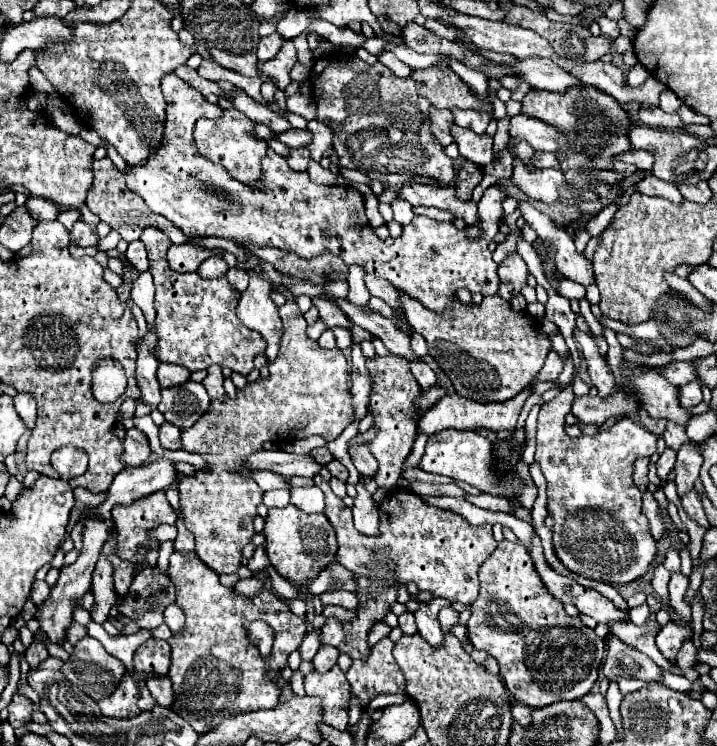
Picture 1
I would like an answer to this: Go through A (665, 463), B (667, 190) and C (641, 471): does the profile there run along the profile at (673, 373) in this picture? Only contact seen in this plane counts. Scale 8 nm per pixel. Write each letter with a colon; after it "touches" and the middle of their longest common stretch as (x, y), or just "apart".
A: apart
B: apart
C: apart

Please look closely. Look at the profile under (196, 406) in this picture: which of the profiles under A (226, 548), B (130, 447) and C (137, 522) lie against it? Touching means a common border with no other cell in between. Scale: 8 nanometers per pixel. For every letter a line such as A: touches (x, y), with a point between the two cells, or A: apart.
A: touches (198, 417)
B: apart
C: apart

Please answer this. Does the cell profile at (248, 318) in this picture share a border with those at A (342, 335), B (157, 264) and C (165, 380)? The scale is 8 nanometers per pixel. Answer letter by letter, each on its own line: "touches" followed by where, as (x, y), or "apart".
A: apart
B: touches (249, 327)
C: apart

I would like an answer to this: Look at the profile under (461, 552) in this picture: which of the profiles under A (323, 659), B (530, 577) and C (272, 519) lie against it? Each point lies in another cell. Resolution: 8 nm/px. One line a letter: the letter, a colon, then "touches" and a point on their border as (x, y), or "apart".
A: touches (332, 645)
B: touches (478, 575)
C: touches (335, 534)

